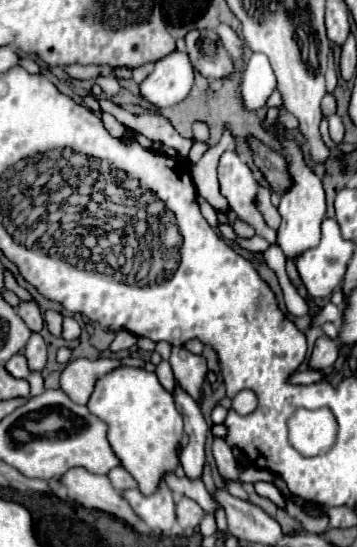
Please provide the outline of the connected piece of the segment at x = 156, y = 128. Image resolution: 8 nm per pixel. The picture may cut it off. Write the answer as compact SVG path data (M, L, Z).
M100 97L98 105L100 105L102 111L112 113L118 121L128 125L130 129L146 135L152 141L162 141L166 147L176 149L178 155L180 155L180 149L190 149L194 145L192 139L186 139L180 133L176 133L176 129L162 115L154 115L154 113L148 113L148 111L144 111L140 115L132 115L132 113L128 113L122 107L112 105L112 101L108 101L106 97Z

